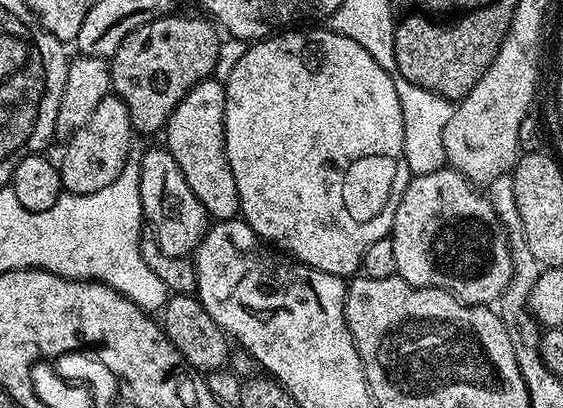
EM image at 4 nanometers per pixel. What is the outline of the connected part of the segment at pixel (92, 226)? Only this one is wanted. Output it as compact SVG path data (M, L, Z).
M129 156L122 173L106 187L88 194L88 199L72 201L64 213L64 231L60 225L58 267L68 271L71 281L99 281L118 291L130 303L152 315L163 310L170 291L142 259L140 238L145 224L140 194L140 158Z

